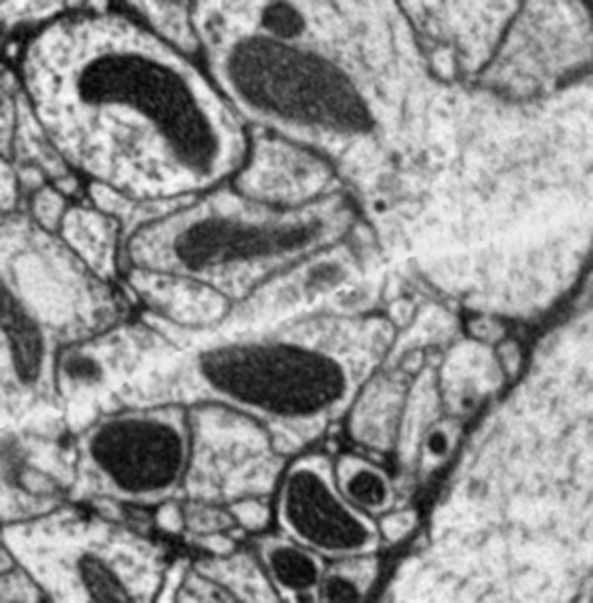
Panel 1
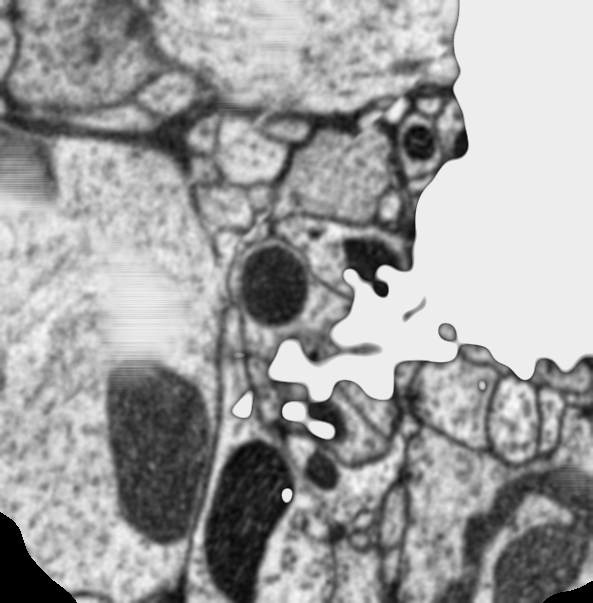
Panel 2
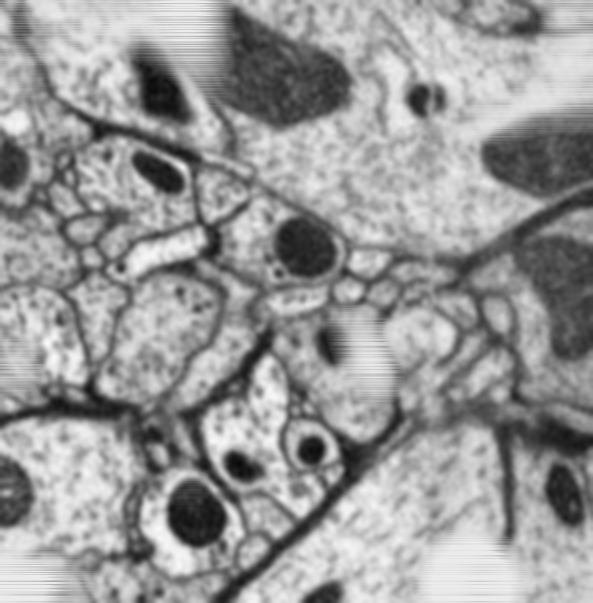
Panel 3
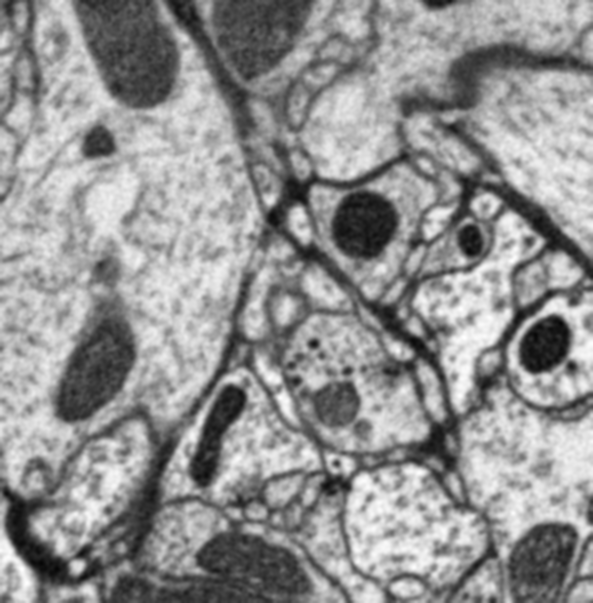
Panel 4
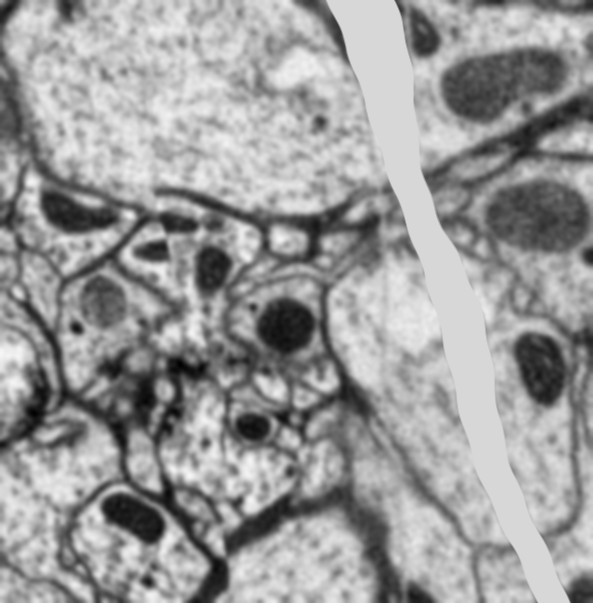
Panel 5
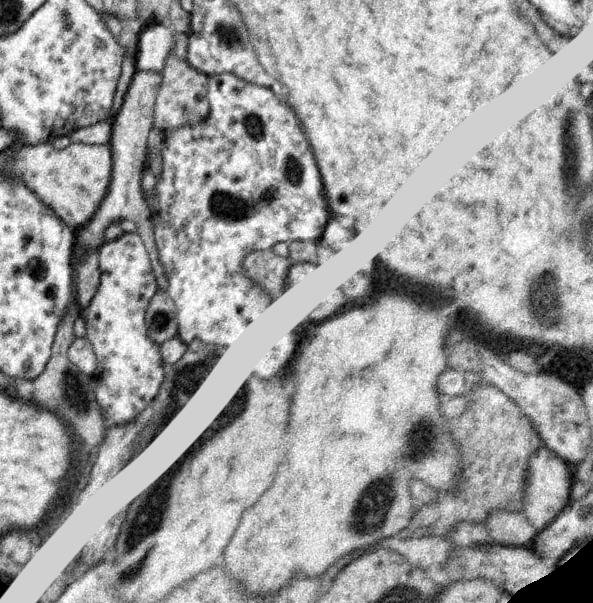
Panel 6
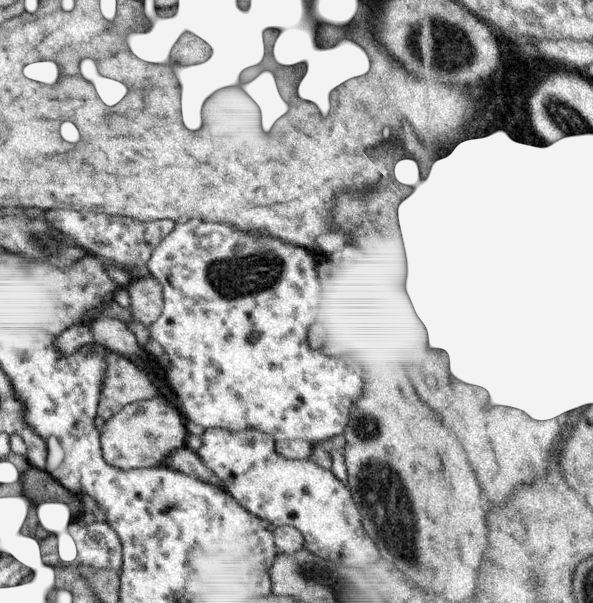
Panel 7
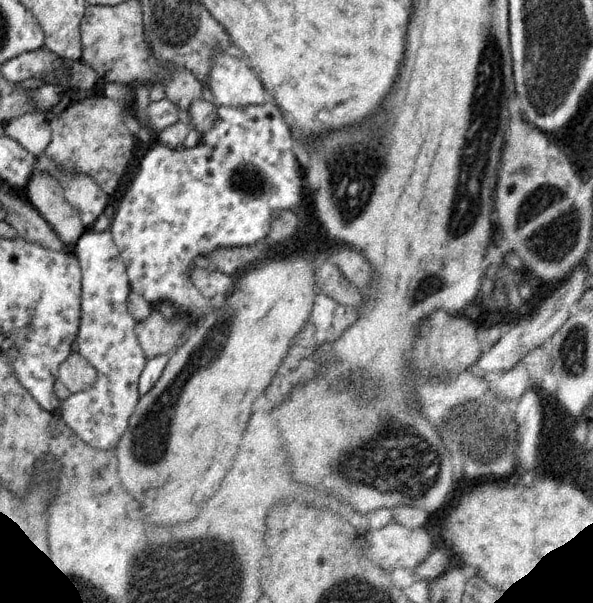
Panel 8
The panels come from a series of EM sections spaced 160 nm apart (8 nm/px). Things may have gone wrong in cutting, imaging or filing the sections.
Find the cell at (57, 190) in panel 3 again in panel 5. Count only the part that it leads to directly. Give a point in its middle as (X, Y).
(39, 277)

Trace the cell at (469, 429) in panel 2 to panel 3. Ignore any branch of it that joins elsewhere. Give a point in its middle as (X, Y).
(97, 300)

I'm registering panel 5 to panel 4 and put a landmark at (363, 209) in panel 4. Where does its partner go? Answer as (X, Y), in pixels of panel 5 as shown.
(304, 323)

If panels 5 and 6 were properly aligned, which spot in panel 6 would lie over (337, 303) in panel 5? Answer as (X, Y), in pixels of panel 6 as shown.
(324, 346)

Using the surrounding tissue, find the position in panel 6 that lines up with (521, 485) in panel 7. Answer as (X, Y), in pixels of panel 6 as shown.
(288, 525)

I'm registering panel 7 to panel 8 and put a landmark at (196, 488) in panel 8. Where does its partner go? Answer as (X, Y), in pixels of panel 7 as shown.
(458, 505)

